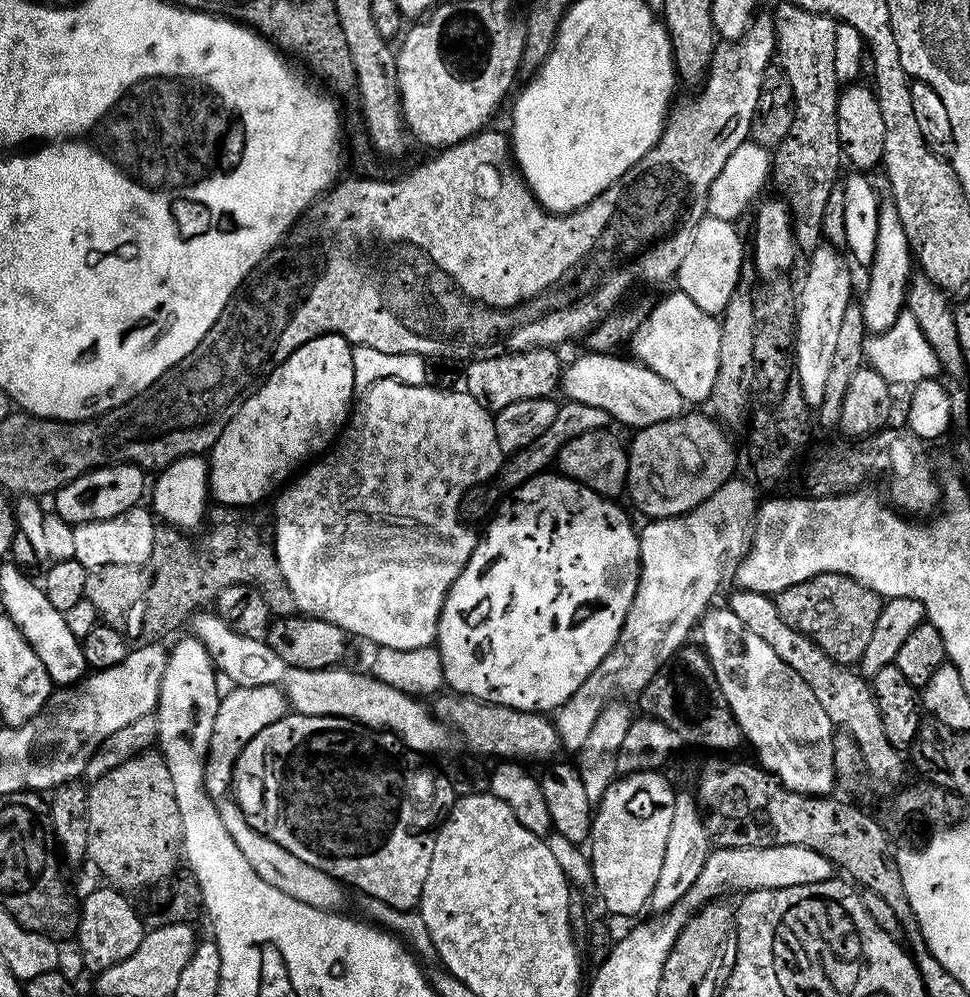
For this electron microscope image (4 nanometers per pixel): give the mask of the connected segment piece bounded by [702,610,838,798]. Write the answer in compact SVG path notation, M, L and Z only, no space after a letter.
M731 610L724 612L709 611L702 620L702 630L704 628L703 651L708 653L708 661L712 664L712 669L716 675L716 681L720 684L720 693L728 702L732 710L732 716L738 722L745 741L756 751L755 759L759 767L772 776L777 776L783 784L792 792L797 792L803 796L816 796L828 798L833 795L832 791L837 791L838 777L836 775L836 736L834 735L834 725L822 710L822 702L814 698L814 690L798 678L762 638L757 638L755 634L750 634L738 618L734 618Z

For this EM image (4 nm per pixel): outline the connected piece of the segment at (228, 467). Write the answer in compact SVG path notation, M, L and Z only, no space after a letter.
M320 336L298 349L253 392L210 453L210 492L217 505L229 508L259 505L260 500L271 492L276 479L284 477L298 464L307 465L307 460L315 452L324 454L333 447L334 441L349 423L357 395L352 350L353 345L346 338Z

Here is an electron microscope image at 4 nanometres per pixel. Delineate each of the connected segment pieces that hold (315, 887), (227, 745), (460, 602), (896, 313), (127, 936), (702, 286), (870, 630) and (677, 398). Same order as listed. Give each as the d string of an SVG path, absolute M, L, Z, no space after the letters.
M225 801L219 809L223 825L226 826L226 830L229 831L239 850L242 851L242 858L246 858L246 862L250 862L250 866L254 866L254 870L258 874L258 878L262 878L262 882L274 886L274 890L282 890L282 894L286 894L306 906L314 906L314 910L319 912L343 909L340 907L344 904L345 889L337 880L330 878L328 874L322 874L320 870L306 866L306 862L302 862L302 858L294 858L294 854L290 854L290 850L282 850L282 846L278 846L278 842L256 832L254 826L250 826L245 812L235 801Z
M239 688L223 697L219 715L215 718L214 734L211 735L211 750L208 765L204 770L204 785L208 795L215 800L225 799L235 783L235 768L246 746L270 726L289 715L288 697L278 688Z
M541 474L535 476L534 479L529 480L524 485L522 491L519 493L520 500L516 500L492 525L488 528L488 533L479 537L476 545L476 550L472 555L472 558L466 570L461 574L458 582L453 586L448 600L444 604L444 613L440 619L440 638L438 641L438 651L442 658L442 666L444 667L444 683L453 693L470 696L473 700L483 700L485 704L497 704L503 708L513 708L519 712L538 712L541 714L552 714L557 710L564 707L573 700L576 695L580 693L580 689L583 688L585 682L590 679L593 674L602 666L602 662L606 662L606 658L614 652L616 644L619 642L620 635L623 634L623 628L627 625L627 618L631 612L631 608L634 606L635 596L638 594L639 582L640 582L640 537L638 535L638 528L632 525L632 520L619 508L619 503L613 502L611 499L605 498L597 494L594 490L585 488L583 484L578 484L574 480L569 480L567 476L563 474L555 474L556 476L548 476L549 474Z
M885 203L878 218L878 250L870 266L872 281L868 284L868 293L862 299L864 321L869 333L879 334L890 330L898 318L906 311L908 285L914 279L914 244L904 229L902 218L896 205Z
M103 886L97 892L89 894L85 900L82 900L80 909L80 929L76 932L76 940L78 941L79 952L84 959L85 969L89 973L99 974L110 970L114 966L118 966L118 962L126 962L126 958L134 958L138 946L142 946L146 935L146 925L143 915L131 904L129 897L123 892L117 892L111 886Z
M706 218L694 230L686 258L678 264L678 288L706 314L723 317L740 287L740 276L744 273L744 240L739 227L730 222Z
M838 574L816 576L810 582L786 590L781 596L775 597L775 602L789 626L808 636L831 660L845 666L859 665L860 659L866 654L866 646L870 646L870 638L874 638L874 626L878 626L878 618L885 606L885 601L877 592L871 592L849 576Z
M584 354L581 360L567 365L562 376L562 392L574 404L594 406L594 410L608 413L613 421L631 430L649 428L655 424L679 421L686 402L666 378L654 374L635 359L619 360L616 354Z

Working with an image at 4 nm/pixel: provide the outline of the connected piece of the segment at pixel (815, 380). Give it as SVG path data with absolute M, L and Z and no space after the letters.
M821 246L811 253L812 269L804 280L804 293L798 296L794 376L802 386L808 407L812 410L818 410L822 406L822 398L826 398L826 385L834 363L838 333L846 310L854 303L849 261L844 261L840 256L843 255L831 246Z

